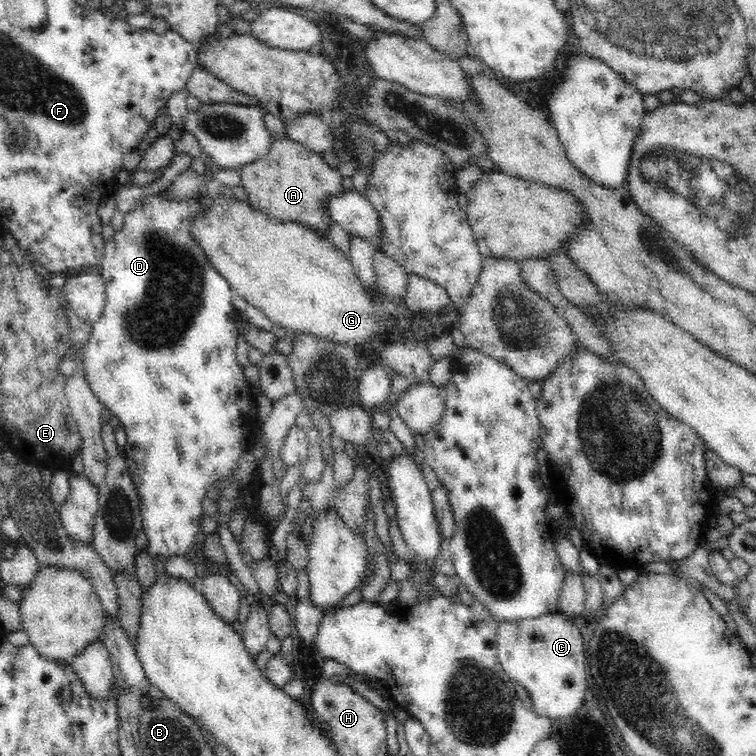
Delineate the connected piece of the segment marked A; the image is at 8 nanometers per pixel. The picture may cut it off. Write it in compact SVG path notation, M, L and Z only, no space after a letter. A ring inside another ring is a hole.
M274 137L271 151L264 158L255 160L253 163L247 164L241 170L241 181L239 184L245 190L248 203L259 211L264 211L268 215L268 219L276 219L280 223L298 223L304 225L308 230L312 230L320 238L330 239L330 224L332 220L330 208L330 200L344 194L348 189L342 186L342 174L336 168L330 168L318 153L306 148L303 144L293 141L292 139L281 139Z

